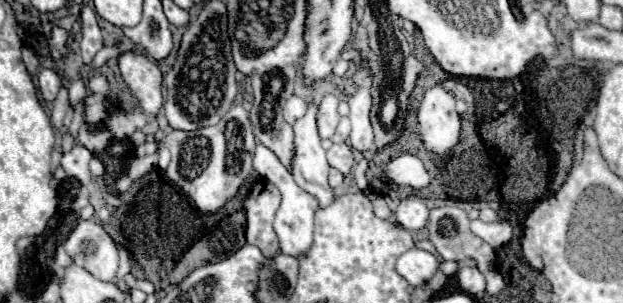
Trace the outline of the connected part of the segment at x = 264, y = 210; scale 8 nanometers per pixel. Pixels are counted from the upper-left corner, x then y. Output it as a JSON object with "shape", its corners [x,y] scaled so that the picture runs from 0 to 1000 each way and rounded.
{"shape":[[[429,594],[413,601],[400,653],[393,660],[396,799],[413,812],[425,851],[438,851],[448,832],[445,779],[438,759],[438,719],[448,686],[448,667],[451,667],[448,627]]]}

